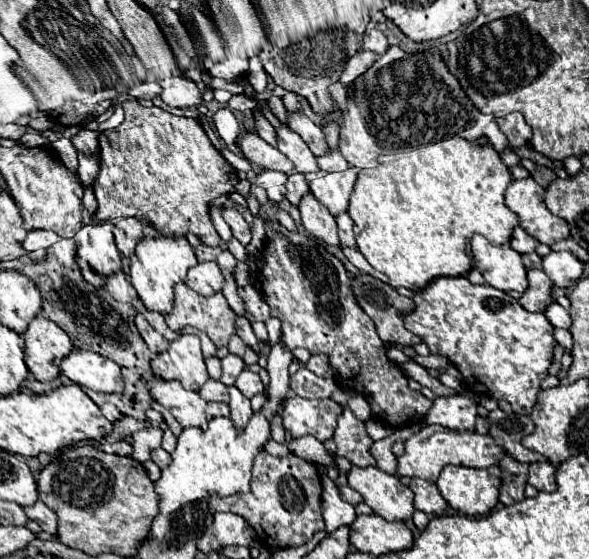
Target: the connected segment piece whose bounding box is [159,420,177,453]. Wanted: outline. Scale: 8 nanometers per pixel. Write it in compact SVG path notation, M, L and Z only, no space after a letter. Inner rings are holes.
M162 420L160 422L159 426L162 428L163 432L164 432L163 437L162 437L161 446L167 452L171 453L175 449L175 446L177 443L177 438L171 432L170 428L167 426L167 424L164 420Z

